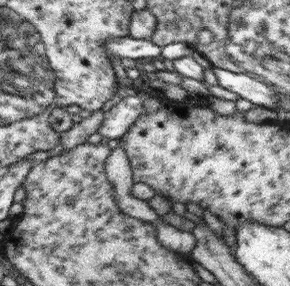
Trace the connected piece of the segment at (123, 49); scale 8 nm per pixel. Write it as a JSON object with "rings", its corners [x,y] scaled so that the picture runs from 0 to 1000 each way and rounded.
{"rings":[[[445,126],[386,133],[359,154],[359,178],[372,196],[379,227],[397,196],[403,203],[452,203],[469,213],[545,206],[555,196],[555,164],[528,154],[521,136],[466,136]]]}

